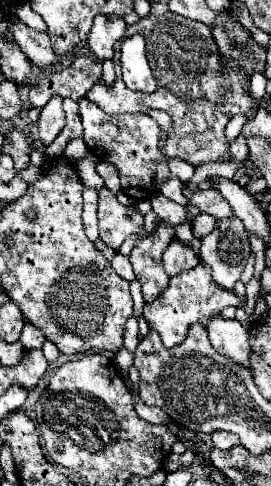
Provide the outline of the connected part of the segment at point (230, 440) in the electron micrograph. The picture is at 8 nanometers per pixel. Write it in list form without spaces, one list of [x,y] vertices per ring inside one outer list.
[[[214,431],[212,433],[212,443],[214,443],[214,447],[218,447],[222,451],[228,451],[230,447],[240,445],[240,439],[234,433],[228,433],[228,431]]]

